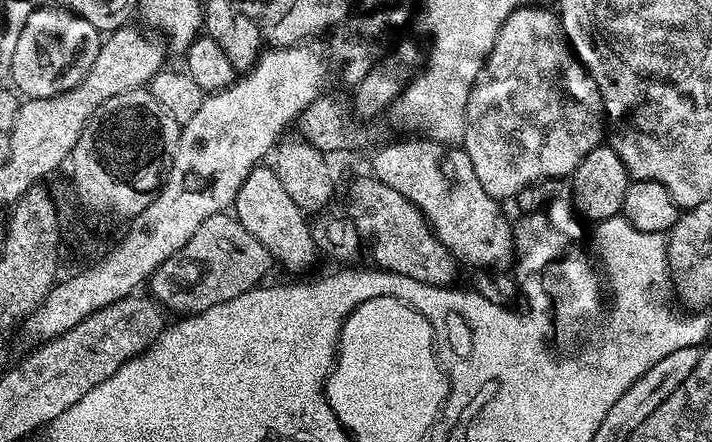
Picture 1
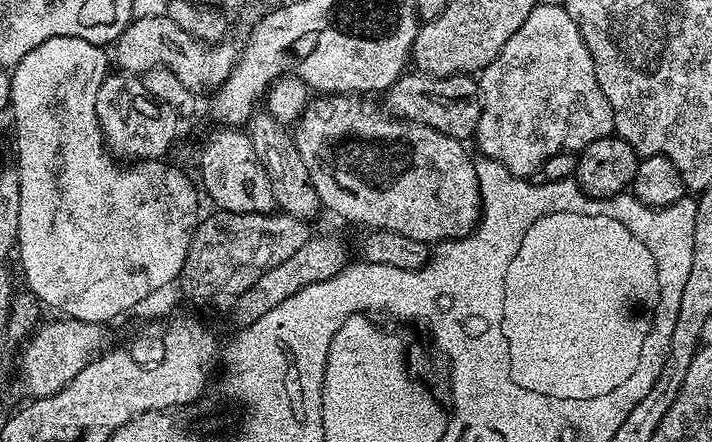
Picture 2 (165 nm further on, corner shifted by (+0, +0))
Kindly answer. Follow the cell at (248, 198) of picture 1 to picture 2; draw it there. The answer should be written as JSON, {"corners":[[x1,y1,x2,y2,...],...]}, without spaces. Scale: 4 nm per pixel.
{"corners":[[220,126,217,127,220,128,217,130,217,132,212,132,209,134,208,137,205,138,204,140,204,145,201,146,200,148,200,180,199,183,202,185,204,183,204,188,206,191,208,191,208,196,210,199,213,200,214,203,216,203,215,207,219,209,221,212,237,212,238,214,262,214,263,212,271,212,273,209,276,208,276,199,274,198,274,190,270,190,270,178,266,178,266,170,262,170,262,162,258,162,258,154,254,154,254,146,250,146,250,138,248,137,247,131,241,130,239,127,236,126]]}

